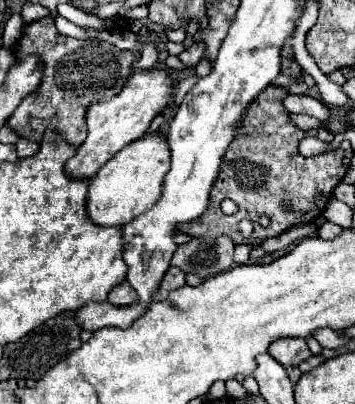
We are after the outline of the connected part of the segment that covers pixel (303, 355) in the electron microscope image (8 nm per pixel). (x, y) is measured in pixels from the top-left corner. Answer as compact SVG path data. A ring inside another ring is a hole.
M280 339L272 343L272 347L268 347L268 353L286 369L298 367L312 355L304 339Z

